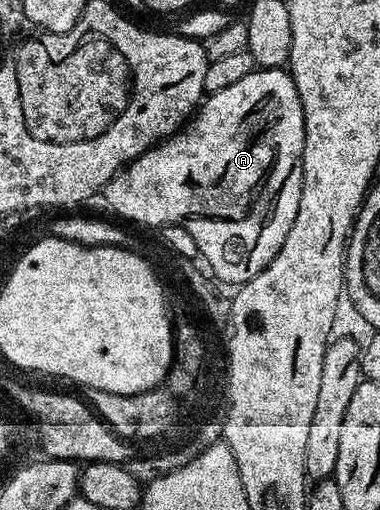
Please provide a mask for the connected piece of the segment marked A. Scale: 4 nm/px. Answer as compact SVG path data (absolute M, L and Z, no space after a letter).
M255 68L254 72L244 75L232 87L224 87L224 91L216 91L209 94L201 102L200 108L193 114L192 120L183 125L178 132L174 133L167 140L157 144L154 148L142 153L135 161L131 161L114 180L106 184L104 198L122 217L135 221L138 225L182 225L192 239L196 239L201 260L210 264L209 272L219 282L227 281L230 287L237 287L246 281L252 280L284 247L284 239L288 239L288 231L292 227L292 219L296 219L296 211L300 207L300 191L302 190L302 148L304 147L304 111L300 103L300 95L296 91L296 83L293 77L285 68L264 69Z

